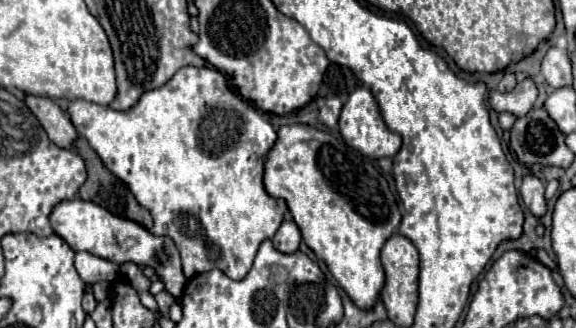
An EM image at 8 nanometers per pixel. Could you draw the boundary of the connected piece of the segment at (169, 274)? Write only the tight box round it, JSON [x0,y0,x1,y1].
[51,197,187,297]

